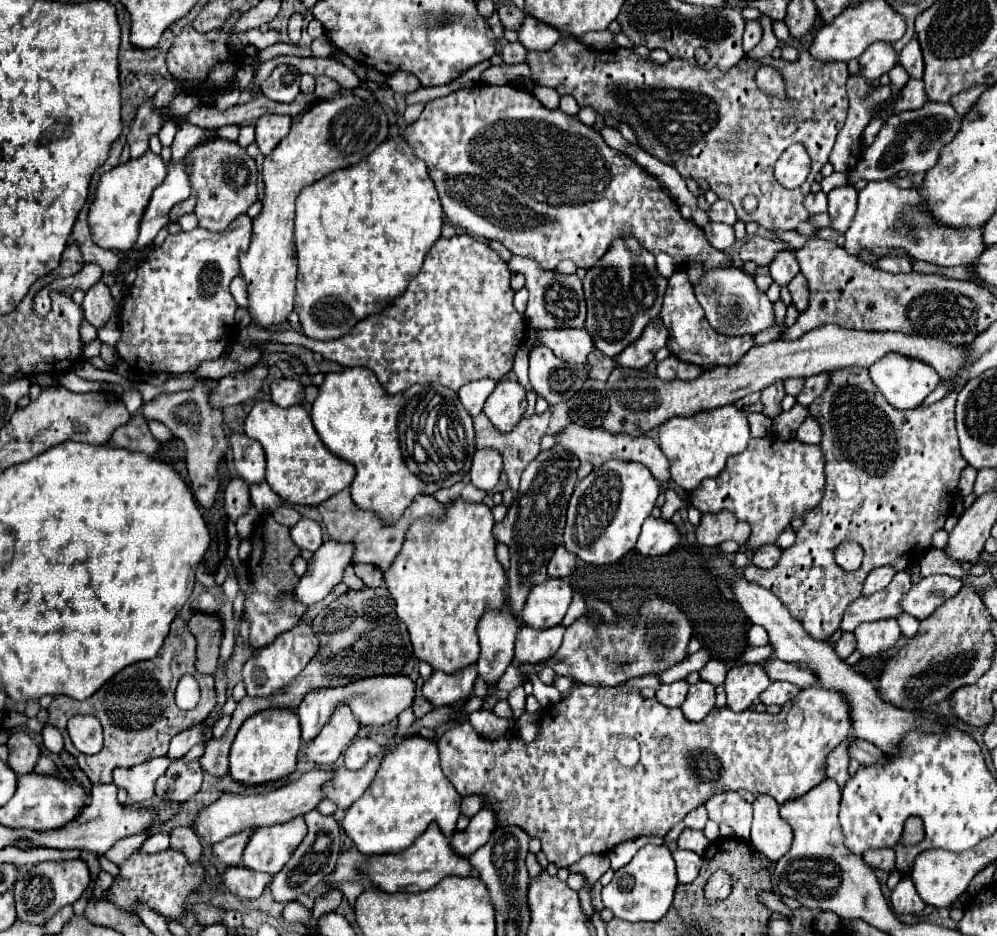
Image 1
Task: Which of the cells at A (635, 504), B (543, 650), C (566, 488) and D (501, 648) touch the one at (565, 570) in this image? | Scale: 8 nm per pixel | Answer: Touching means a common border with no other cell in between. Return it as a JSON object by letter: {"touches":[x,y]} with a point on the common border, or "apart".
{"A":{"touches":[570,552]},"B":"apart","C":{"touches":[549,559]},"D":"apart"}

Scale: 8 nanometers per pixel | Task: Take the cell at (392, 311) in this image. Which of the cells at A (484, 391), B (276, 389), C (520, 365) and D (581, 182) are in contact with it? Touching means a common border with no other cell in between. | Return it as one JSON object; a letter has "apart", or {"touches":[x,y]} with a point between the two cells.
{"A":{"touches":[477,379]},"B":"apart","C":{"touches":[514,355]},"D":{"touches":[476,236]}}

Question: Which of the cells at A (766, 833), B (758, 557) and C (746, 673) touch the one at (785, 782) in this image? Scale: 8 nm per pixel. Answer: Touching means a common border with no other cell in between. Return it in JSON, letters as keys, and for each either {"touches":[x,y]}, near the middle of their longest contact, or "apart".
{"A":{"touches":[771,797]},"B":"apart","C":{"touches":[737,711]}}

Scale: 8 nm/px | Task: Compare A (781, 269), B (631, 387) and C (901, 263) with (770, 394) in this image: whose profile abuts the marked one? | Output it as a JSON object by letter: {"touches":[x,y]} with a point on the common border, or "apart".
{"A":"apart","B":{"touches":[771,383]},"C":"apart"}

